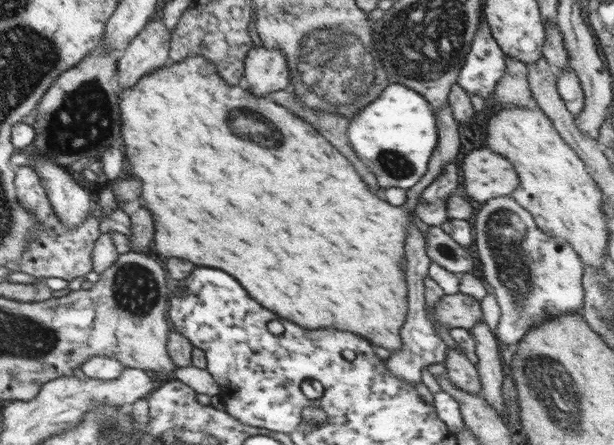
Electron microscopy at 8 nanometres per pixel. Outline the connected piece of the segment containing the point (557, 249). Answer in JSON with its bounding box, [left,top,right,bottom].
[473,196,585,348]

